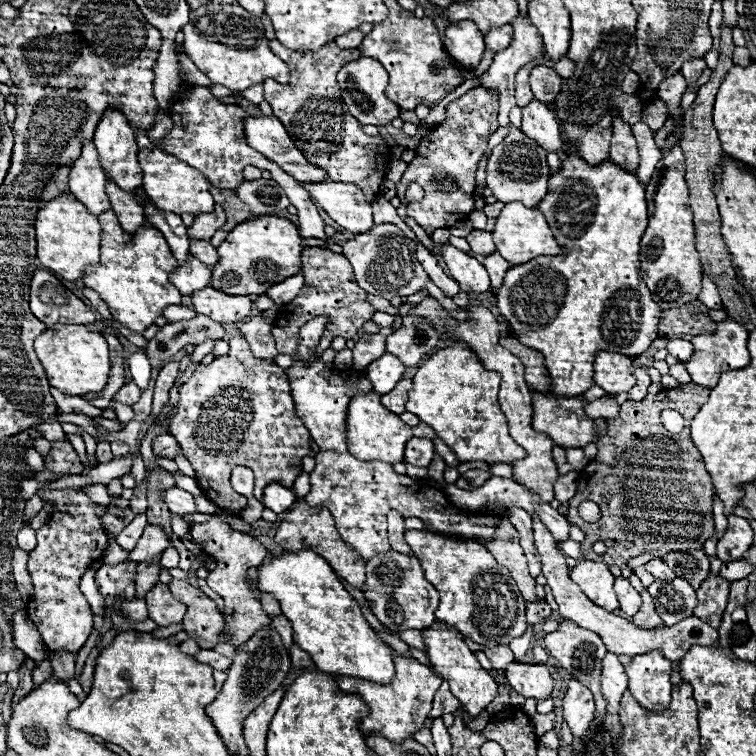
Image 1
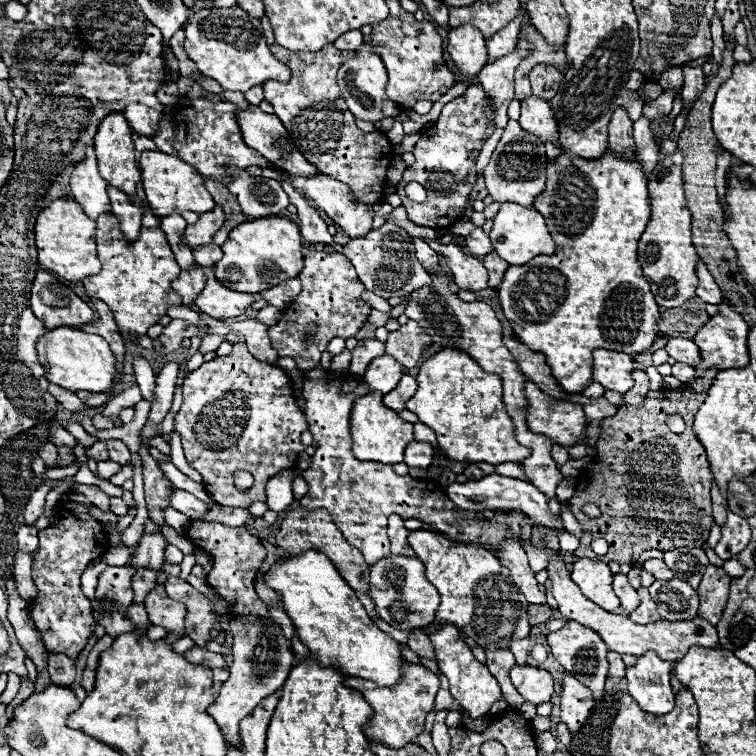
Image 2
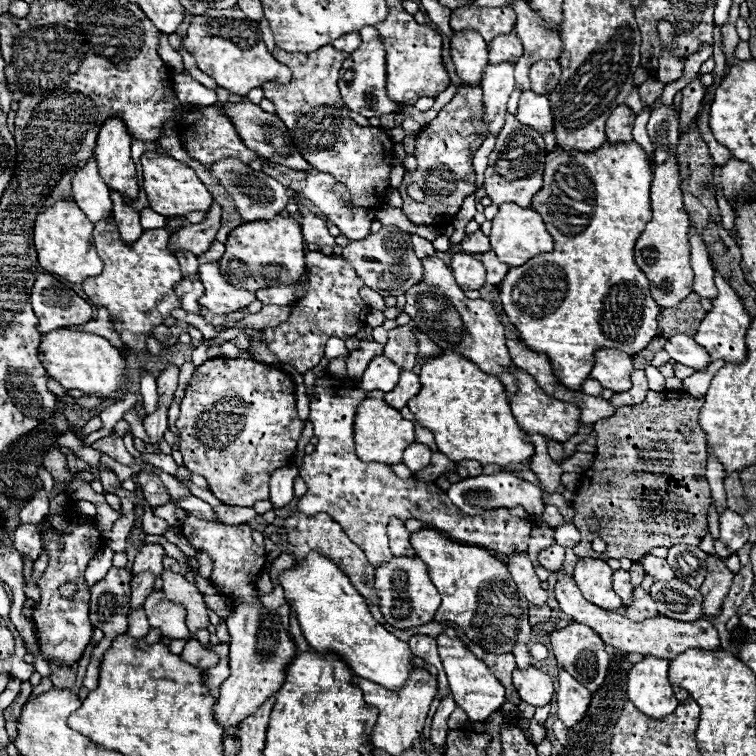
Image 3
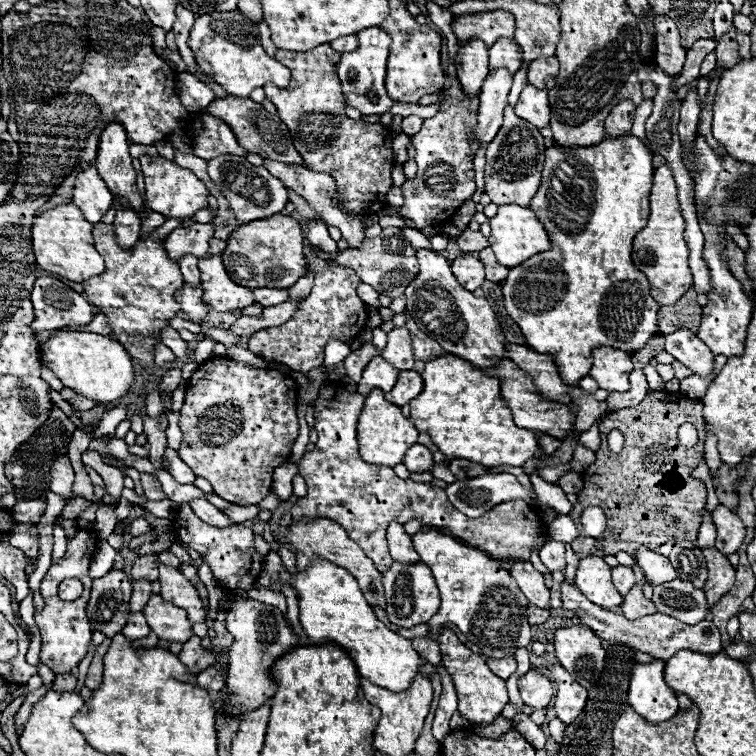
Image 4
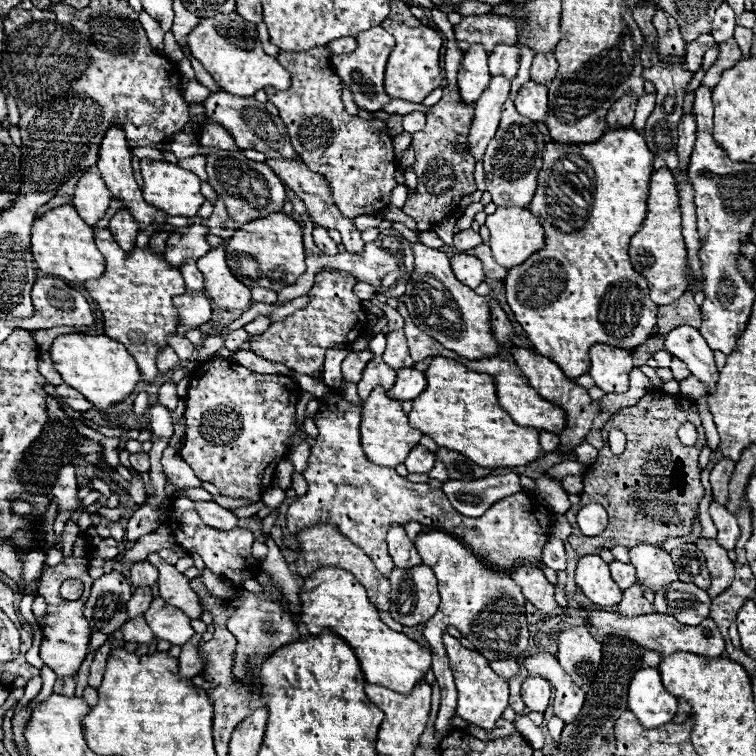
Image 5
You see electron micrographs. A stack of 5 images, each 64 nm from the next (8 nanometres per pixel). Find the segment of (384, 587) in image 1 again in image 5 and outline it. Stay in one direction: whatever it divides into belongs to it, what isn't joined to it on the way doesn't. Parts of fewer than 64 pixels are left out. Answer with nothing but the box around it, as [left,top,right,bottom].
[388,566,440,626]

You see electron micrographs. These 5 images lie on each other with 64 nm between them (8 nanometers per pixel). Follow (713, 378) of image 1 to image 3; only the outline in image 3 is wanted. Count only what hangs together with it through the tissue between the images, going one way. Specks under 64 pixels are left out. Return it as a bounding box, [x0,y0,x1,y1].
[694,272,750,362]

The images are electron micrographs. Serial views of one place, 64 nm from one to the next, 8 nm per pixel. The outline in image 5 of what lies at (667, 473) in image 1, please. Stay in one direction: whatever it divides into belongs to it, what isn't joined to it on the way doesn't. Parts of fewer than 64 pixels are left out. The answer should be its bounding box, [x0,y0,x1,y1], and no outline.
[566,390,706,554]

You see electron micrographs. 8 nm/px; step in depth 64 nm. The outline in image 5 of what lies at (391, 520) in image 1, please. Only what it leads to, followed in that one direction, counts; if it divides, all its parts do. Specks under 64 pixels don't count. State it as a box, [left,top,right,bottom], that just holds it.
[388,524,422,568]

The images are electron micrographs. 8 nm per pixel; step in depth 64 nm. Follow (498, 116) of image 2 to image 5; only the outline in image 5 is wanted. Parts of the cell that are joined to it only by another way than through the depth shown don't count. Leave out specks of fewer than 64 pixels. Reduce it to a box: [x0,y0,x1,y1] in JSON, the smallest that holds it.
[468,78,510,160]

